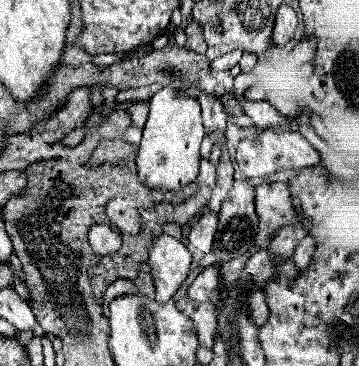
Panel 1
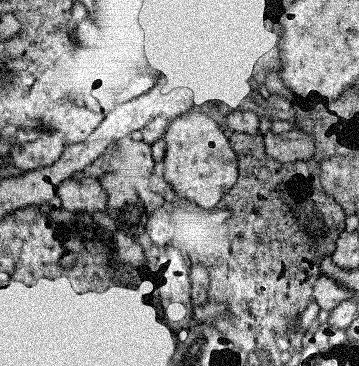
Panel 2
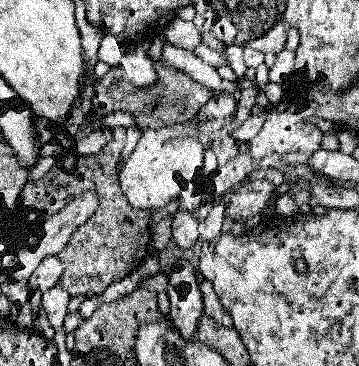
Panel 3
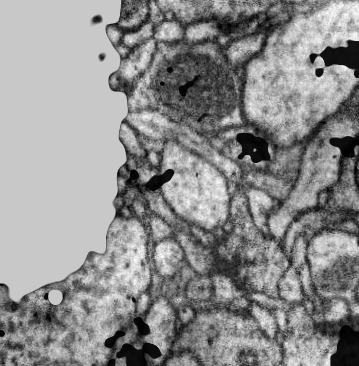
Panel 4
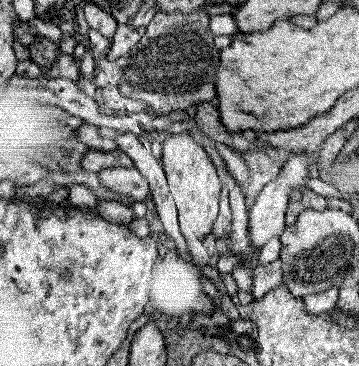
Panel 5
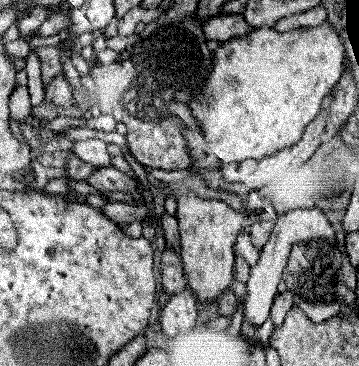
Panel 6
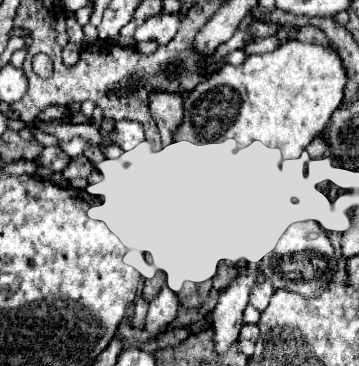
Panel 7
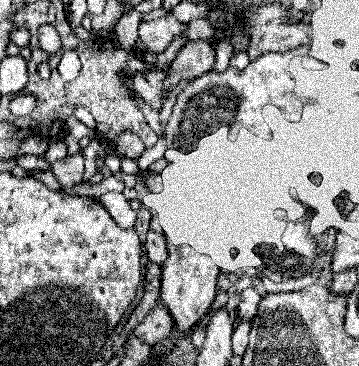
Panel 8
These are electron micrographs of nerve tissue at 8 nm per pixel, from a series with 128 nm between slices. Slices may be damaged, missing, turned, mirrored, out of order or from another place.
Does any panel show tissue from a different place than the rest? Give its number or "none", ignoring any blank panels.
none

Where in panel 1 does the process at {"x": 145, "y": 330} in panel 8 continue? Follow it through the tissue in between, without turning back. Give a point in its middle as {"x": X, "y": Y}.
{"x": 200, "y": 239}

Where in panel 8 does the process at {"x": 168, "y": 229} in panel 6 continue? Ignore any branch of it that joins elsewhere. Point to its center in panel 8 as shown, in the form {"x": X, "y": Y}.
{"x": 157, "y": 252}

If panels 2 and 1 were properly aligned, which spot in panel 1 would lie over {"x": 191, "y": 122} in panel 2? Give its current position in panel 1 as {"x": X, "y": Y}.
{"x": 181, "y": 119}

